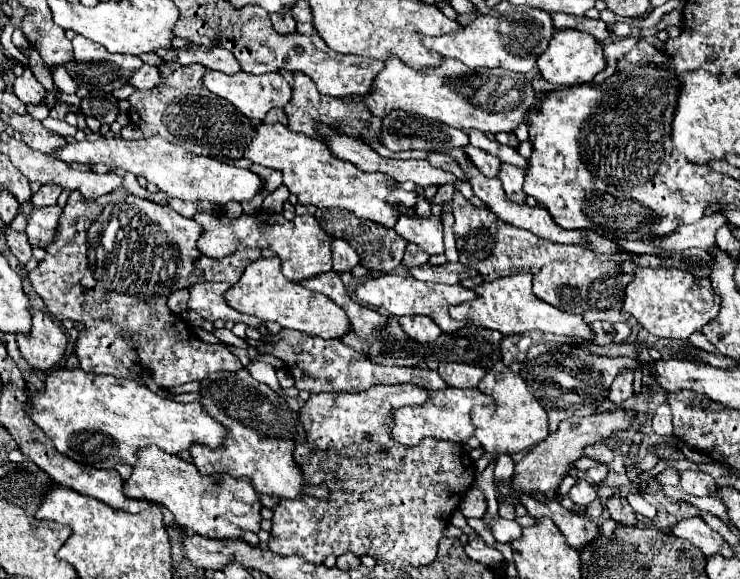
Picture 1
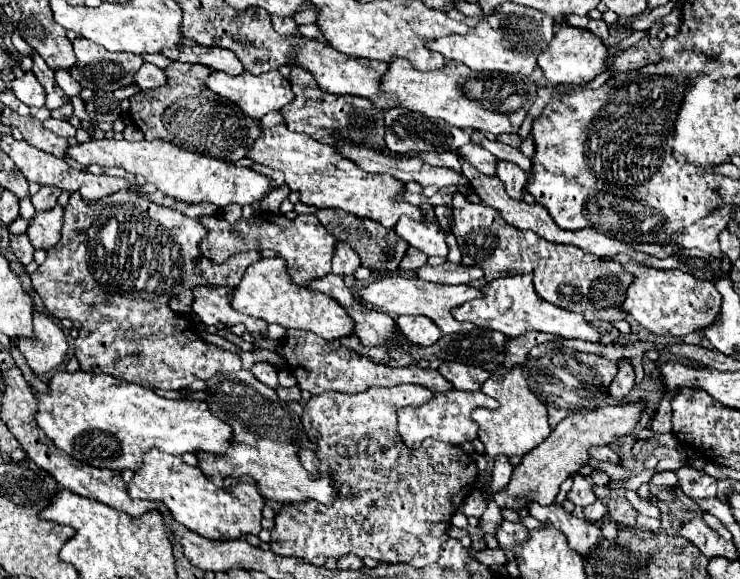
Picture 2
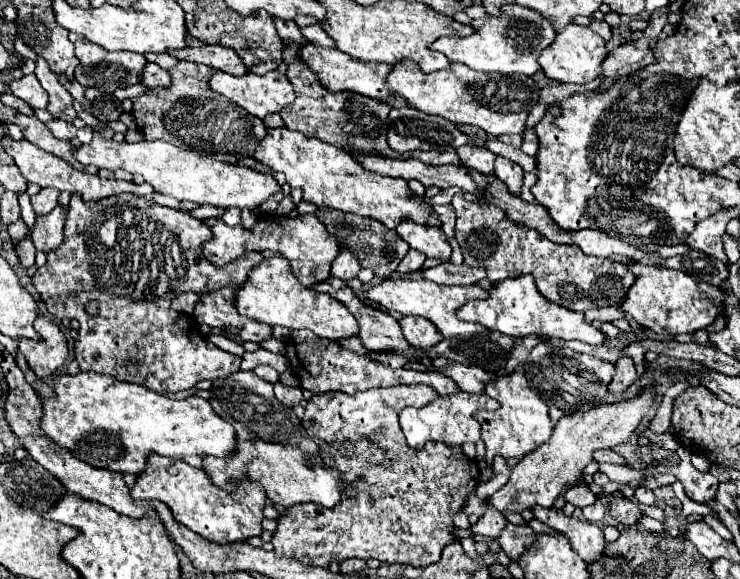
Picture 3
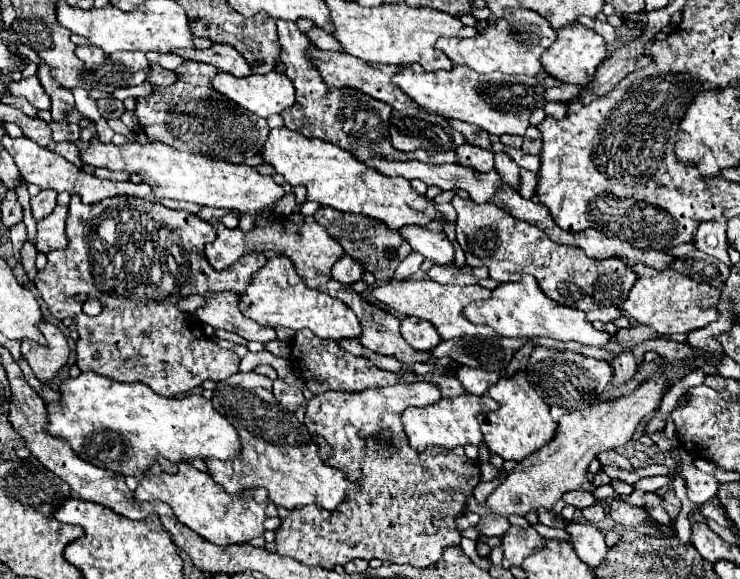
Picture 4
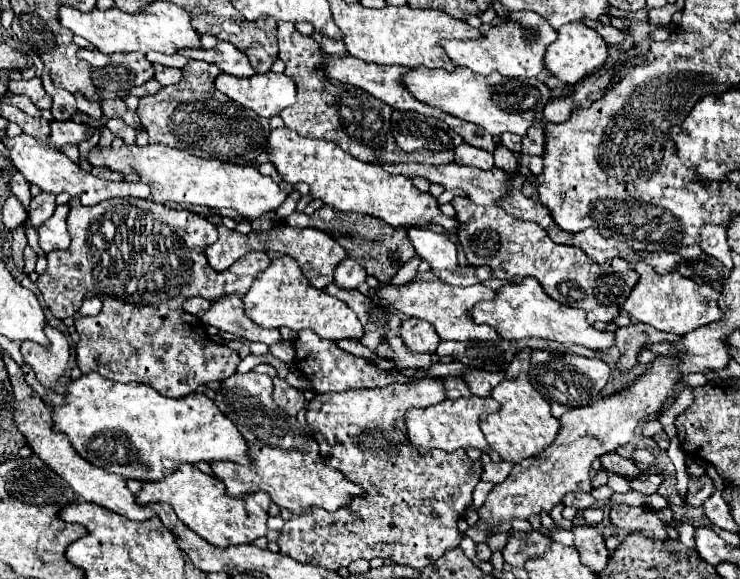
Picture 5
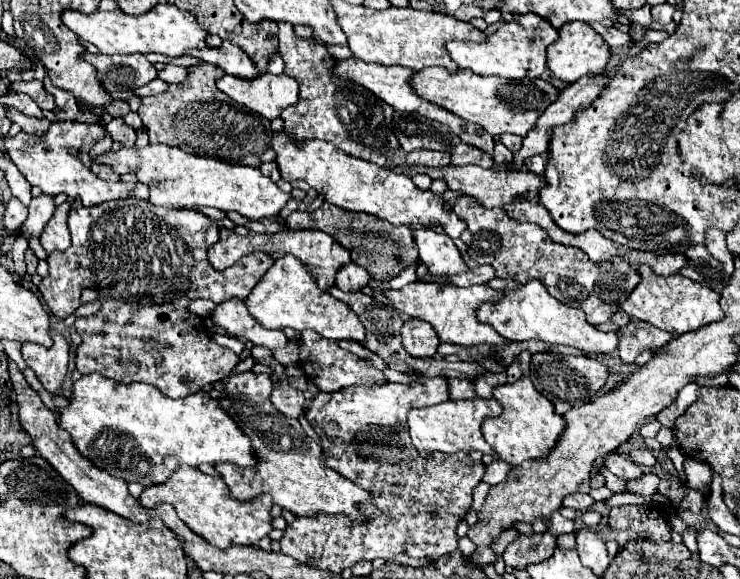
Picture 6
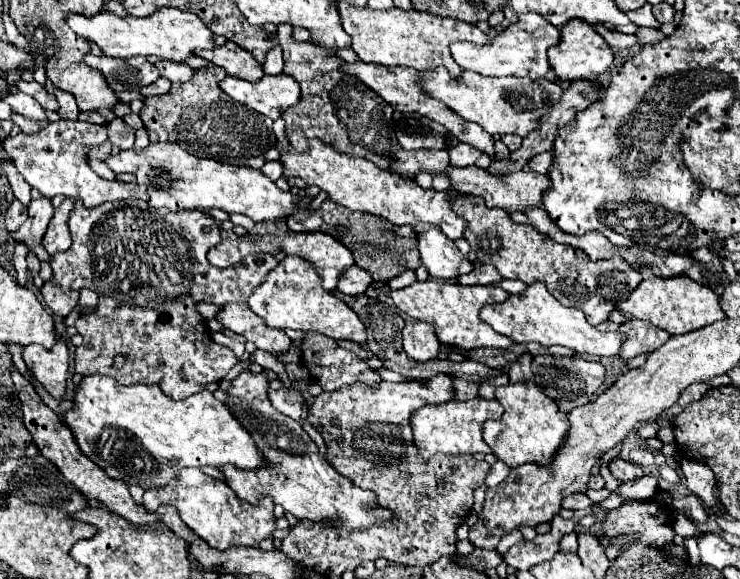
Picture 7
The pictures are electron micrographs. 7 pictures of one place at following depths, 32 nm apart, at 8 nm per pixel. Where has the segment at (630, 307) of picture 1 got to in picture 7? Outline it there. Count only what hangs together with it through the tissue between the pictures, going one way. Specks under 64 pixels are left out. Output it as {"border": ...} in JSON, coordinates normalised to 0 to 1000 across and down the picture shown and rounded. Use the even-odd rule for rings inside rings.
{"border":[[[868,463],[865,470],[870,473],[870,484],[851,508],[851,515],[838,525],[835,532],[838,539],[862,553],[876,553],[884,563],[900,570],[903,577],[927,577],[935,570],[946,570],[957,560],[965,560],[968,553],[978,553],[978,539],[962,497],[932,484],[930,477],[914,477],[914,480],[897,484],[884,477],[878,463]]]}

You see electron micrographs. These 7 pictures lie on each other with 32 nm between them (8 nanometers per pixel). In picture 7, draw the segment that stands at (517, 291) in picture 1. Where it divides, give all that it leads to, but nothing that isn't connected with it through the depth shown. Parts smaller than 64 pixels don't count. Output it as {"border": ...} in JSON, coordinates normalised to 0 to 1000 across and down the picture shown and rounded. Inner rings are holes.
{"border":[[[730,487],[716,491],[714,501],[705,508],[692,508],[678,525],[662,525],[651,532],[649,549],[659,556],[673,577],[692,584],[695,591],[703,591],[703,594],[727,591],[732,598],[765,598],[776,604],[781,615],[792,615],[792,618],[830,618],[838,611],[838,601],[846,587],[846,577],[841,573],[811,573],[803,563],[797,563],[789,549],[789,539],[751,522],[751,515],[746,515],[738,494]]]}

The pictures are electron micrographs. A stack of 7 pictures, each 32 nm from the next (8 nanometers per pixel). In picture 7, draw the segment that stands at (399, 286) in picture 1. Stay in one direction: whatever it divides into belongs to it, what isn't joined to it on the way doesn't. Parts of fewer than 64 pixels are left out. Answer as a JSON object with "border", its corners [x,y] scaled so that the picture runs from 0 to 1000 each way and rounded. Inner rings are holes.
{"border":[[[578,484],[578,487],[559,487],[543,501],[527,504],[532,525],[554,549],[578,556],[586,563],[589,580],[597,594],[616,598],[622,604],[641,604],[641,601],[689,601],[695,591],[684,580],[670,577],[662,560],[649,553],[649,532],[670,522],[686,518],[689,504],[673,494],[624,494],[616,484]]]}

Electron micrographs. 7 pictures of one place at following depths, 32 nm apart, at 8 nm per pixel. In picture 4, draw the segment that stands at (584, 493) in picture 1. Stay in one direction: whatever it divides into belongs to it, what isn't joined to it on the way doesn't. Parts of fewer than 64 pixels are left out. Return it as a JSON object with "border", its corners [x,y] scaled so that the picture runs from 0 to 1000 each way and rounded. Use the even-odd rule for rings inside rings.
{"border":[[[773,846],[773,850],[762,853],[759,864],[762,864],[765,870],[781,877],[781,881],[789,881],[789,877],[805,870],[805,860],[800,857],[800,850],[786,850],[786,846]]]}

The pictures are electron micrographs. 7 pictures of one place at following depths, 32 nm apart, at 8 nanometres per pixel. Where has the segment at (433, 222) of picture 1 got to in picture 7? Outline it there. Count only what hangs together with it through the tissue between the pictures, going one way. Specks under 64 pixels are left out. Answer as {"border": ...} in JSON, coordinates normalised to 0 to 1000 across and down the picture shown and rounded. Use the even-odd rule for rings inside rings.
{"border":[[[592,394],[565,401],[565,432],[570,456],[584,480],[605,484],[641,466],[641,456]]]}

